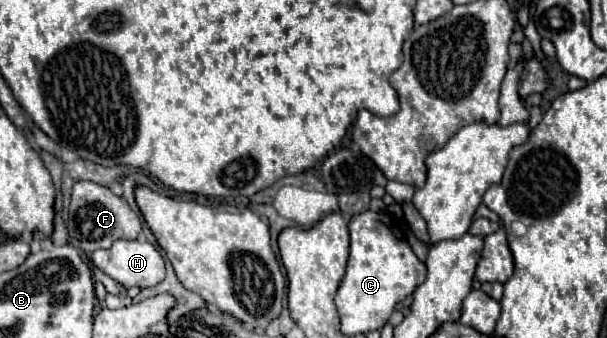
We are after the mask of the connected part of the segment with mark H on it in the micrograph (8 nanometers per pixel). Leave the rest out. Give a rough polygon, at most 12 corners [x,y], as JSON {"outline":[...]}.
{"outline":[[146,239],[116,241],[92,263],[124,287],[154,287],[164,259]]}

